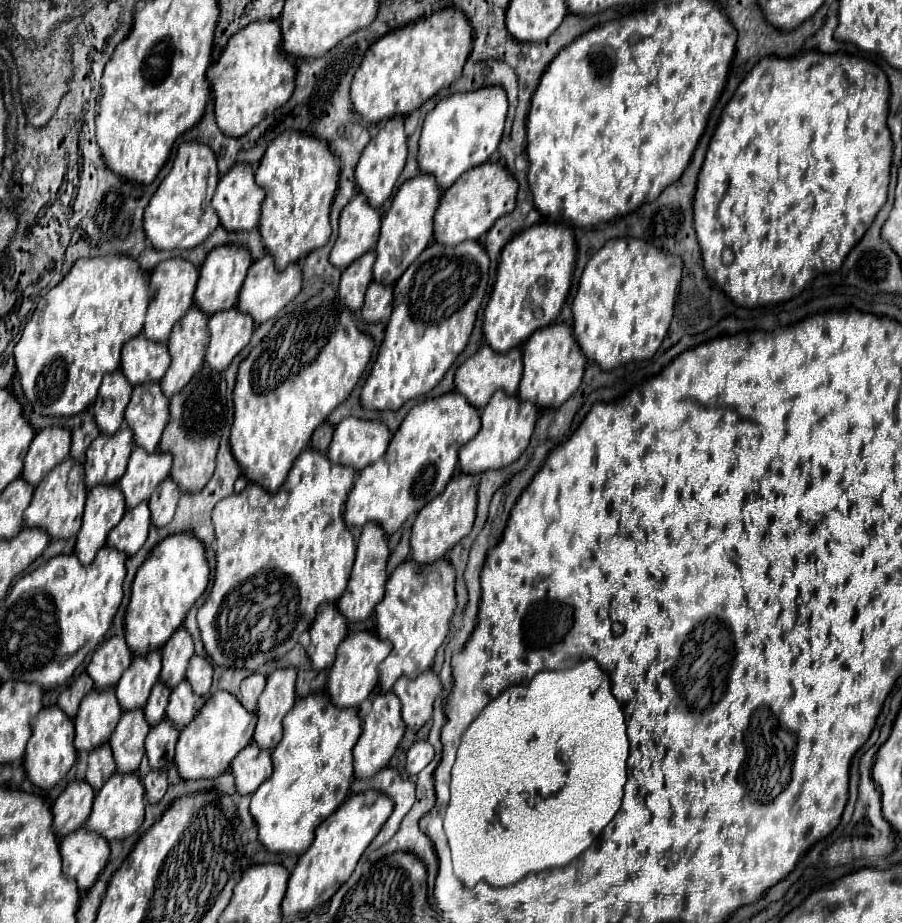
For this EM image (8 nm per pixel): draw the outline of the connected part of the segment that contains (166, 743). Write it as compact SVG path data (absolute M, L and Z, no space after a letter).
M162 720L158 726L150 728L146 736L146 754L152 770L166 770L168 764L172 764L176 740L178 730L168 720Z

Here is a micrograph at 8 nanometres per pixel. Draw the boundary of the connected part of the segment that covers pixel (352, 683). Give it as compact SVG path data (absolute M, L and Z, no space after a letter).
M372 632L350 634L338 646L338 656L328 672L328 692L338 708L360 706L378 684L378 666L390 654L390 642L378 638Z

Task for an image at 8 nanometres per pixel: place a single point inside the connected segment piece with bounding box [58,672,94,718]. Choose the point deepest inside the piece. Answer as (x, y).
(70, 699)

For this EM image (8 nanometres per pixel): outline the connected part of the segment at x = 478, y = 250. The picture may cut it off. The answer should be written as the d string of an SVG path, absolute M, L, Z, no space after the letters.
M462 242L458 246L430 244L408 270L394 284L394 308L386 324L384 340L378 350L378 358L362 386L360 404L366 410L398 410L408 400L428 394L454 364L458 354L468 344L468 338L474 328L476 312L486 292L488 282L488 254L480 242Z

